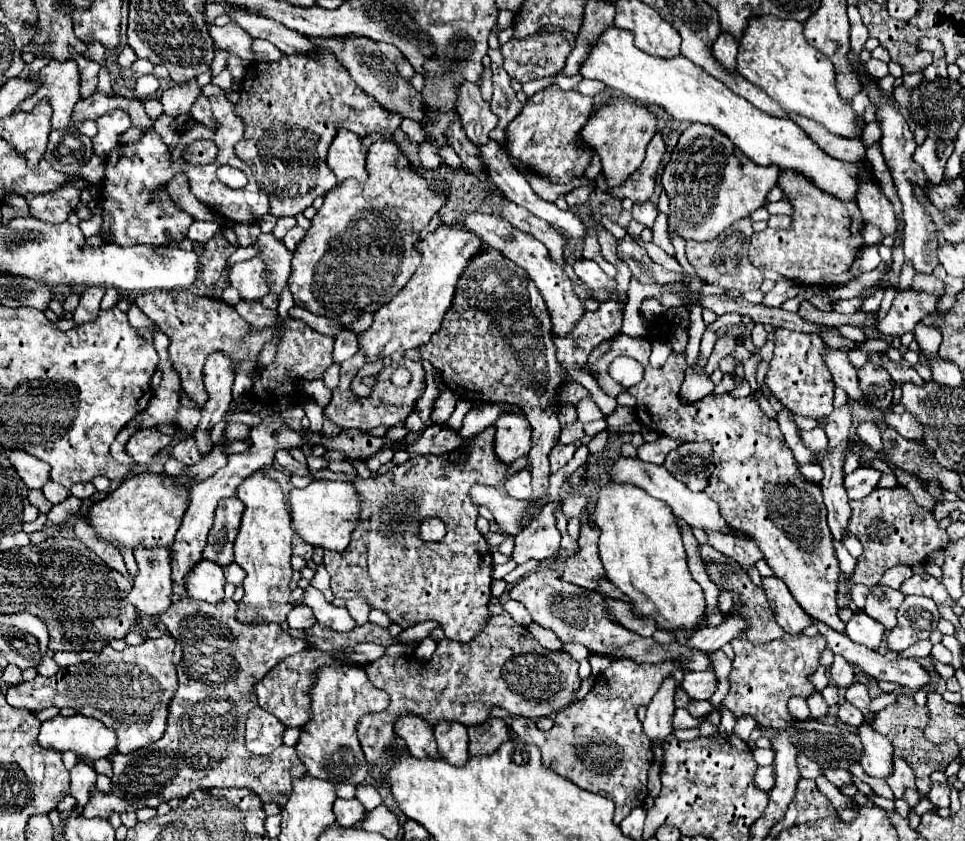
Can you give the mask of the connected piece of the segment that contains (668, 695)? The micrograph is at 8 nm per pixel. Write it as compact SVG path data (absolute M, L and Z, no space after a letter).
M667 678L661 684L657 694L649 702L647 716L643 720L643 730L645 730L647 738L651 740L651 752L655 756L655 762L661 762L661 758L663 758L663 750L661 750L661 746L657 746L657 740L665 740L673 732L671 714L675 712L675 706L673 706L675 686L677 686L677 682L673 678Z

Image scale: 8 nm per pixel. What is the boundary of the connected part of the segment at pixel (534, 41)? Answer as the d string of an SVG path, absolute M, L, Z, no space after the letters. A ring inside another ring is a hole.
M553 34L527 36L521 40L511 38L501 46L507 74L521 84L559 74L569 52L569 42L563 36Z

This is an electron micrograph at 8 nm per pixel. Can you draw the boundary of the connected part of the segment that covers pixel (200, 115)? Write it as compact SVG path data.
M201 92L201 94L197 96L197 100L193 102L191 116L193 116L195 120L203 122L203 124L209 126L209 128L215 128L215 120L213 120L213 116L211 116L211 104L209 104L209 100L207 100L207 96L205 96L203 92Z

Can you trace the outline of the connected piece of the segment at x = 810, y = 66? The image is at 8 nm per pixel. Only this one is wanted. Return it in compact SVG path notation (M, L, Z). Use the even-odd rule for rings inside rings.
M775 16L751 18L745 34L739 40L737 68L743 78L759 86L789 114L811 118L825 126L829 132L843 138L859 138L861 128L851 102L839 96L835 84L835 68L829 58L807 44L803 36L803 24L797 20L781 20Z

